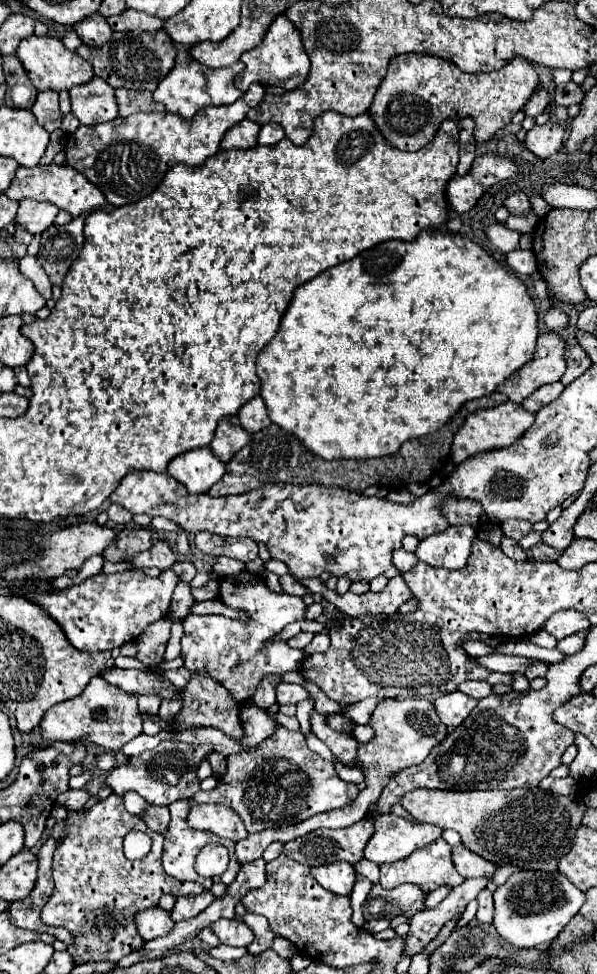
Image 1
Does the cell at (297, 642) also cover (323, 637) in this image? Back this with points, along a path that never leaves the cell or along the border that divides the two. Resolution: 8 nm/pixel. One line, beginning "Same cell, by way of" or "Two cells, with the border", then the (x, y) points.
Two cells, with the border (303, 650), (303, 648), (305, 648), (305, 646), (307, 646), (307, 644), (309, 644), (309, 642), (311, 642), (311, 640), (314, 638), (314, 634)

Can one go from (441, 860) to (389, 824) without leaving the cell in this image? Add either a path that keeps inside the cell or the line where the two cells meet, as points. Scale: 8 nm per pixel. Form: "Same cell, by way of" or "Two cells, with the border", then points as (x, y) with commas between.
Two cells, with the border (380, 865), (404, 860), (441, 837)

